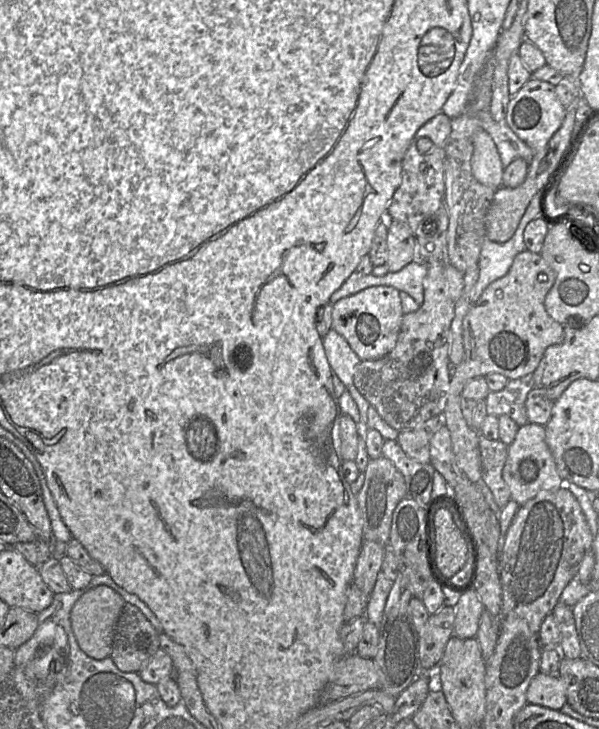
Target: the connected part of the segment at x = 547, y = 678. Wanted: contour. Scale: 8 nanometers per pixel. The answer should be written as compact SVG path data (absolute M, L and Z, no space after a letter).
M540 672L532 679L526 699L529 704L560 711L567 703L565 684L559 676Z

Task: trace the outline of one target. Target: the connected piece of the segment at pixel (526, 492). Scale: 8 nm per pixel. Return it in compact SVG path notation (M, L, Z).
M527 423L519 427L514 441L508 447L507 460L502 474L510 490L511 499L519 506L543 491L557 490L561 487L563 479L557 471L553 455L546 443L544 426Z

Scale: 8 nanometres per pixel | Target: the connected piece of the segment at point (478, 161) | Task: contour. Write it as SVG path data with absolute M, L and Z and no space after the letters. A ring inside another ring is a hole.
M478 129L473 136L472 173L482 184L493 189L502 186L504 167L491 135Z

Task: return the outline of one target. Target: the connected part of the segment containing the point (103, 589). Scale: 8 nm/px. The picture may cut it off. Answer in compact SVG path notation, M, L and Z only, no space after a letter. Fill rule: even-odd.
M105 585L88 590L75 602L70 613L71 627L79 647L86 655L96 660L110 656L115 626L125 603L120 594Z

